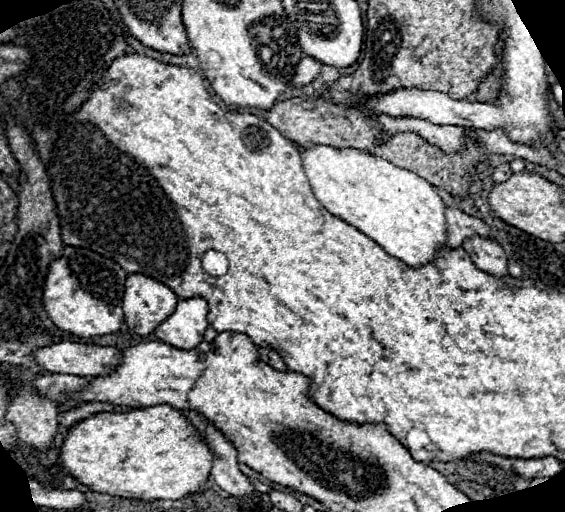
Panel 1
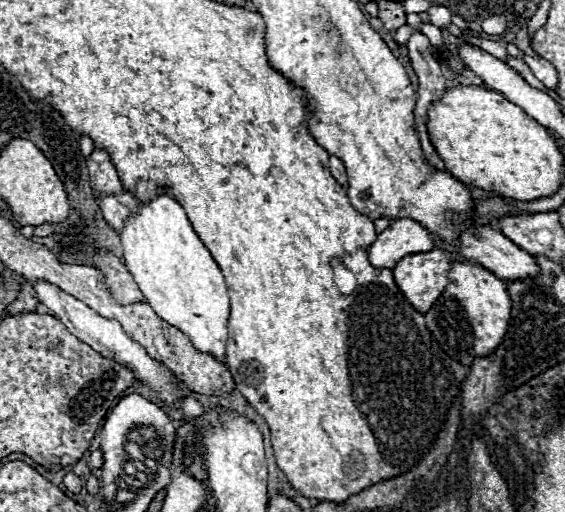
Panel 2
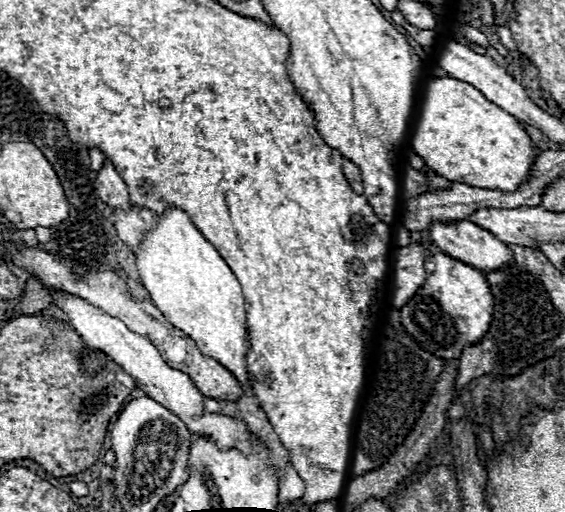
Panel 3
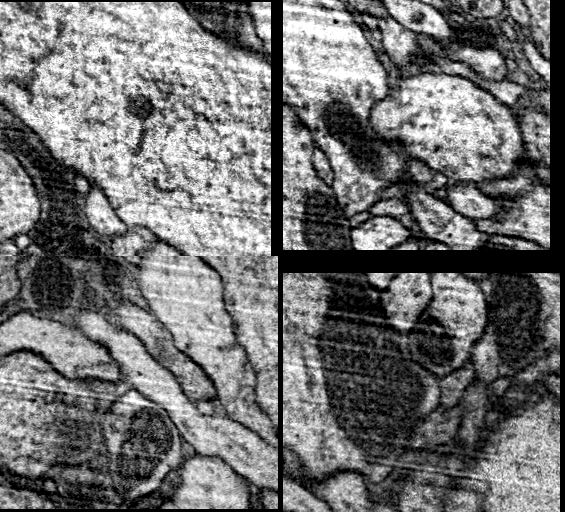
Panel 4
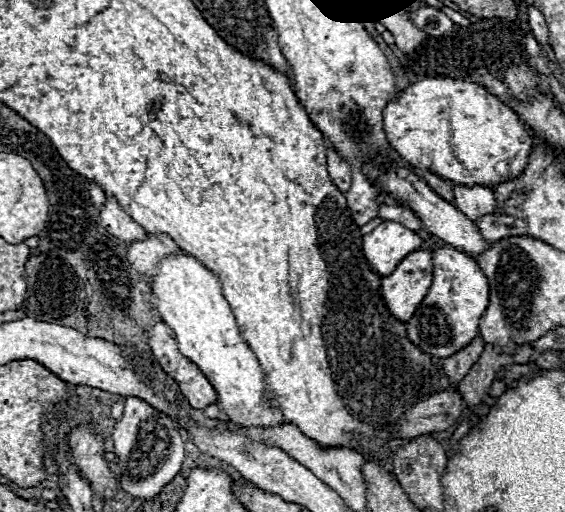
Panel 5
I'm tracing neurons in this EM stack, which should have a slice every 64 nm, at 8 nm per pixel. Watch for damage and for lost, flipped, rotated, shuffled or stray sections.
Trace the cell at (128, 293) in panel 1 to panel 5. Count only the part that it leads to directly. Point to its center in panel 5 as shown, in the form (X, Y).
(408, 286)

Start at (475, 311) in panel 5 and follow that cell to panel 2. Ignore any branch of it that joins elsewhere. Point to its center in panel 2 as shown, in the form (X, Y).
(471, 318)

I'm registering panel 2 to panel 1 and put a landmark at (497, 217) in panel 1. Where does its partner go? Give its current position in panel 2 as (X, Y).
(75, 190)

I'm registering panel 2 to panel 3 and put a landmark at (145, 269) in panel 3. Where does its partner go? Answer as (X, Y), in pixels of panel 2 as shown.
(136, 267)

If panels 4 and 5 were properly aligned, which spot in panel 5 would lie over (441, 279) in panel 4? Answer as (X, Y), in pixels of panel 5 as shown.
(447, 263)

